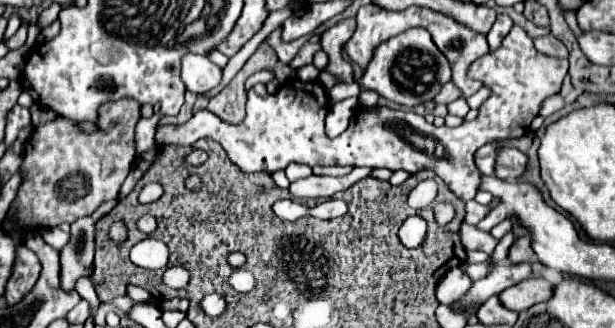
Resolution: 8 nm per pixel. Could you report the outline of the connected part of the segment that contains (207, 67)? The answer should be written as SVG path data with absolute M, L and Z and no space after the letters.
M189 53L183 57L181 77L183 77L187 89L199 95L199 93L209 93L211 89L215 89L221 83L223 69L217 67L215 63L211 63L207 57Z

